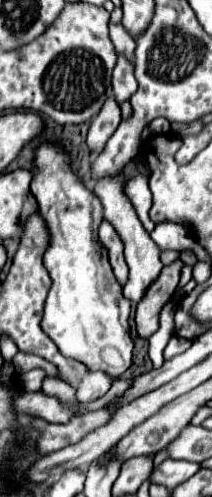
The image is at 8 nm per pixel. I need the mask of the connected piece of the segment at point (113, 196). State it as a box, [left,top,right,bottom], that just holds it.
[94,162,162,304]

